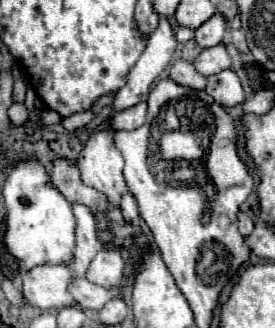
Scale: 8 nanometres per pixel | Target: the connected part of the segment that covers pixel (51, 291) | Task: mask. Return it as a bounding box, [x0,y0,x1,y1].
[20,264,76,310]

